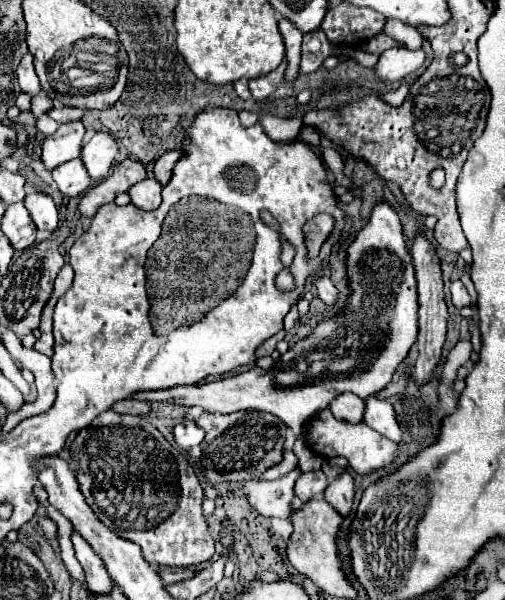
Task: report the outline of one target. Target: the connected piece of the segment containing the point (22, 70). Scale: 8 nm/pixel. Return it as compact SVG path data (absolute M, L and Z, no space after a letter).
M29 53L21 59L21 65L17 67L17 77L19 77L19 85L21 85L21 91L23 91L23 93L27 93L27 95L31 95L31 97L41 93L39 77L37 77L35 71L33 71L33 59L31 59Z

